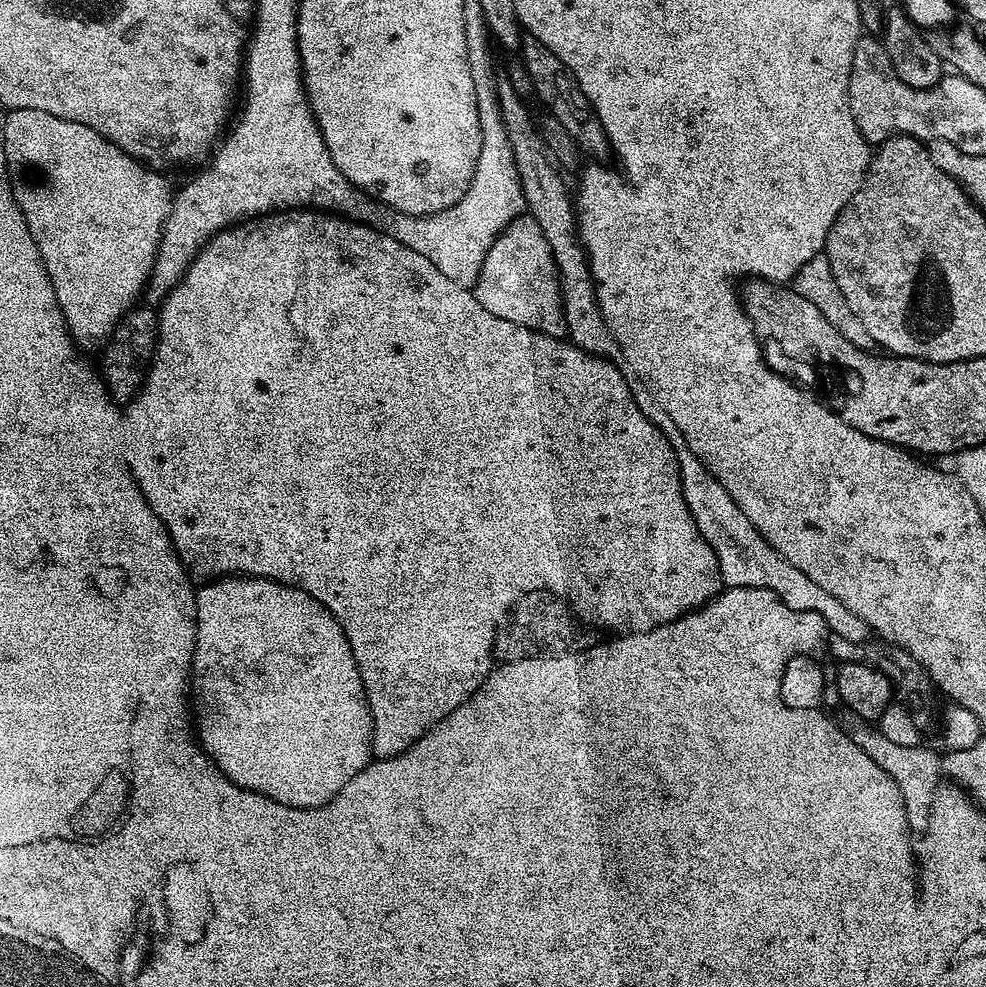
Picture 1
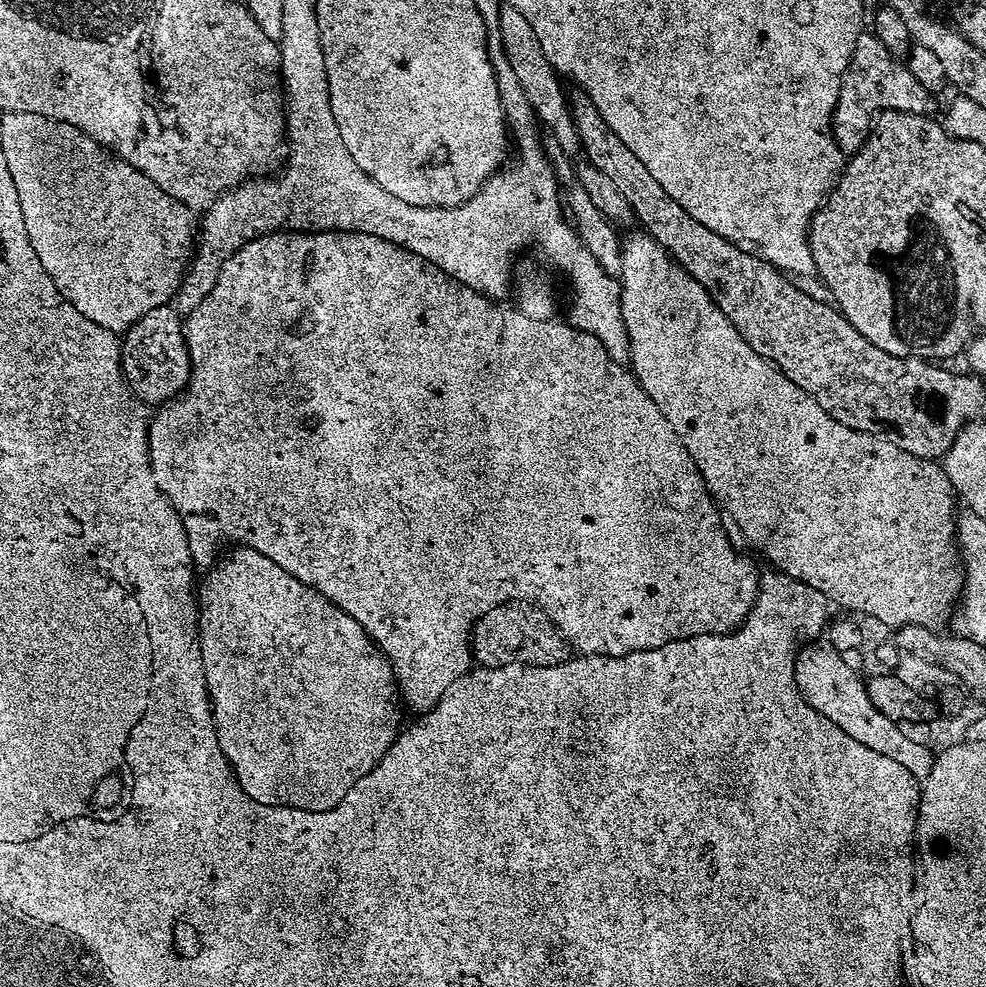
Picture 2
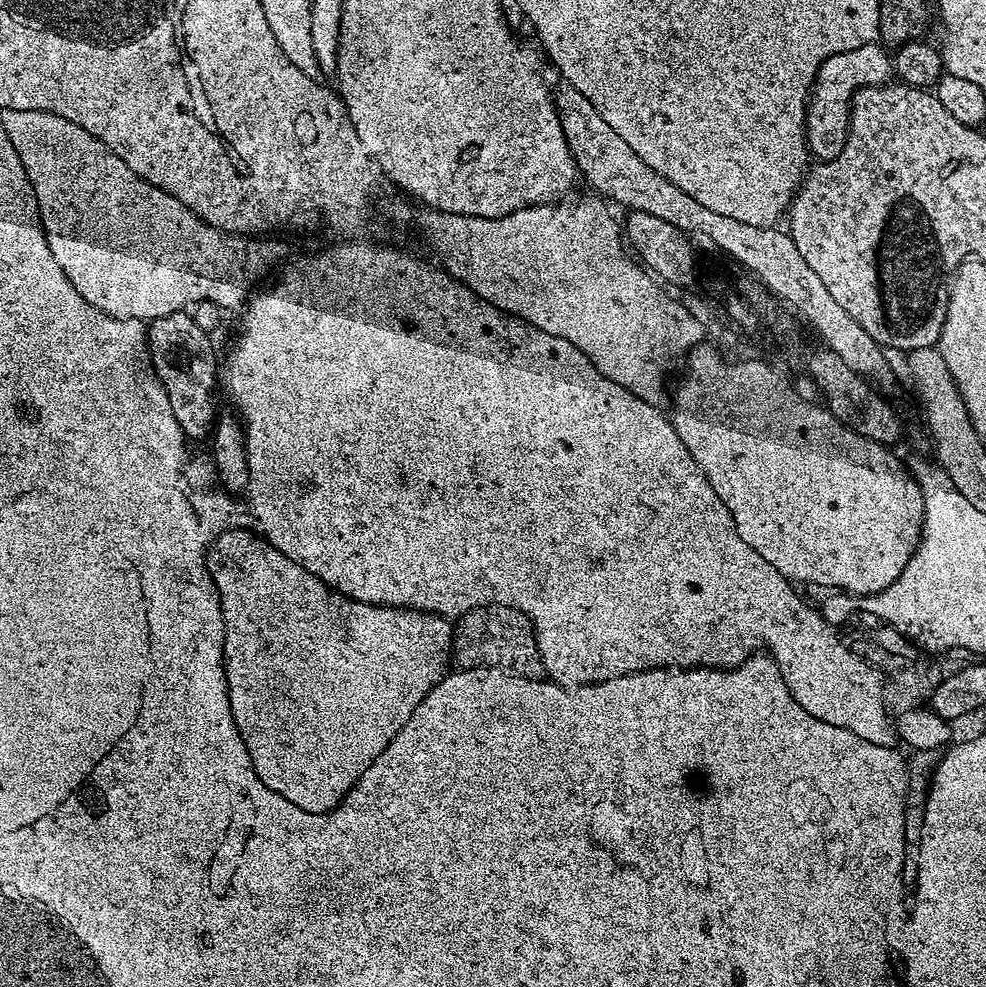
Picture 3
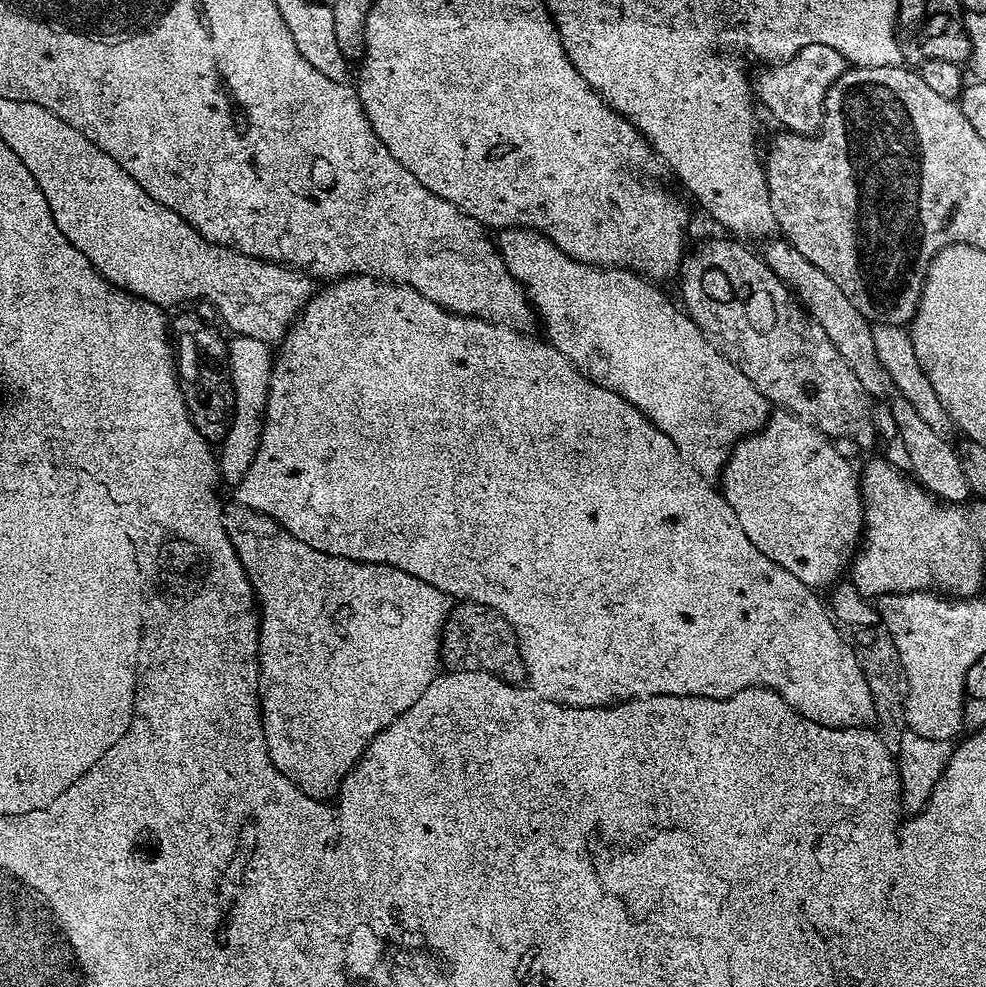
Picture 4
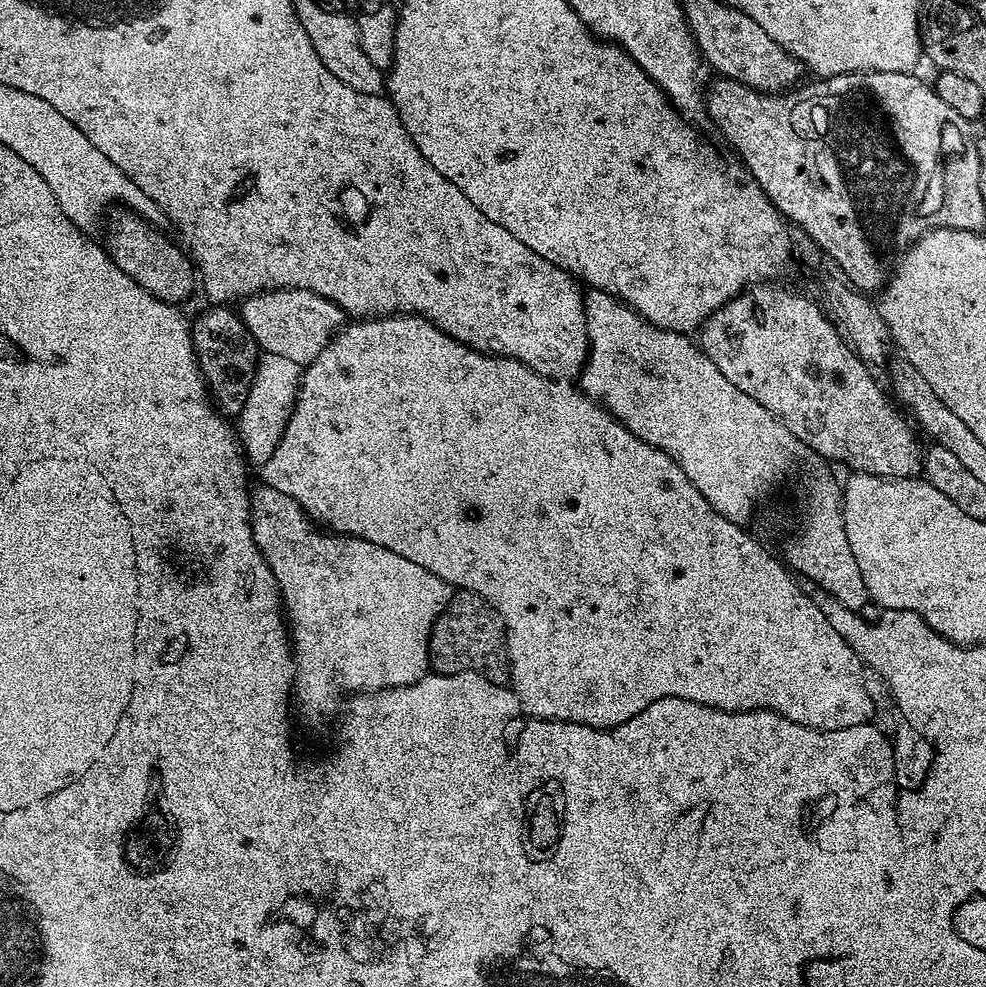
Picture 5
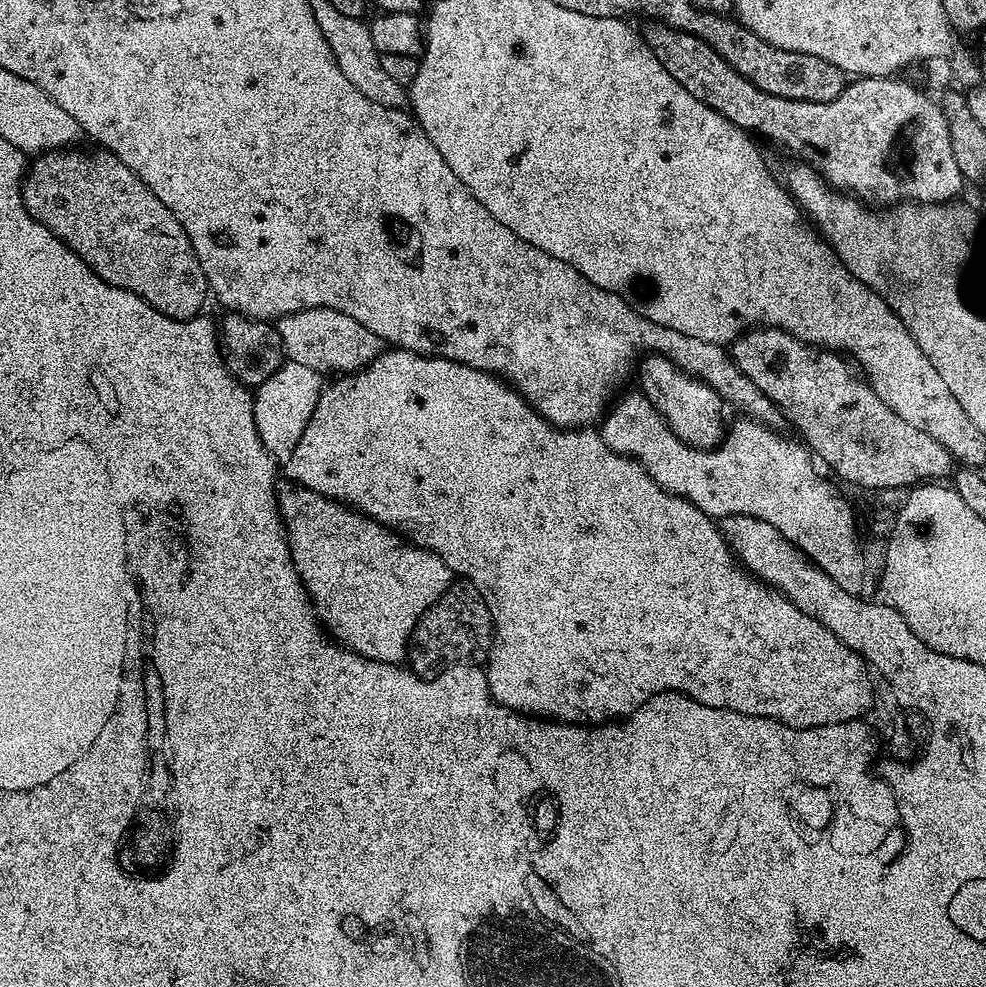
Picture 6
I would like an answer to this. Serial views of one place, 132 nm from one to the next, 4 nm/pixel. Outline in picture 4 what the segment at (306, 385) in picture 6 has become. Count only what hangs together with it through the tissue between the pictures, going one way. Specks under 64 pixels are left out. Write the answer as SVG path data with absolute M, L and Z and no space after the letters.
M233 335L232 341L228 344L228 374L226 376L232 379L230 390L234 394L234 418L230 426L230 434L218 445L218 467L220 470L221 481L225 485L235 486L246 478L246 470L256 457L256 451L260 445L260 435L264 429L264 415L266 414L266 402L268 401L268 391L272 385L272 362L274 359L273 349L266 342L258 342L258 338L246 338L245 336Z

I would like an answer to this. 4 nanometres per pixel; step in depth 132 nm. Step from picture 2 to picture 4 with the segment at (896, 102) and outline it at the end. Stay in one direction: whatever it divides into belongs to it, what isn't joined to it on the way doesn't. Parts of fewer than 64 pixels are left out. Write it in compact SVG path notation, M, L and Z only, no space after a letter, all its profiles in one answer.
M811 44L802 50L798 50L794 55L788 57L783 62L773 63L771 66L764 66L756 76L756 96L764 103L764 108L777 120L779 126L785 132L793 132L799 136L810 136L821 131L826 119L824 114L824 103L828 97L830 86L838 82L838 78L847 72L850 65L838 50L833 50L831 46L821 44Z

